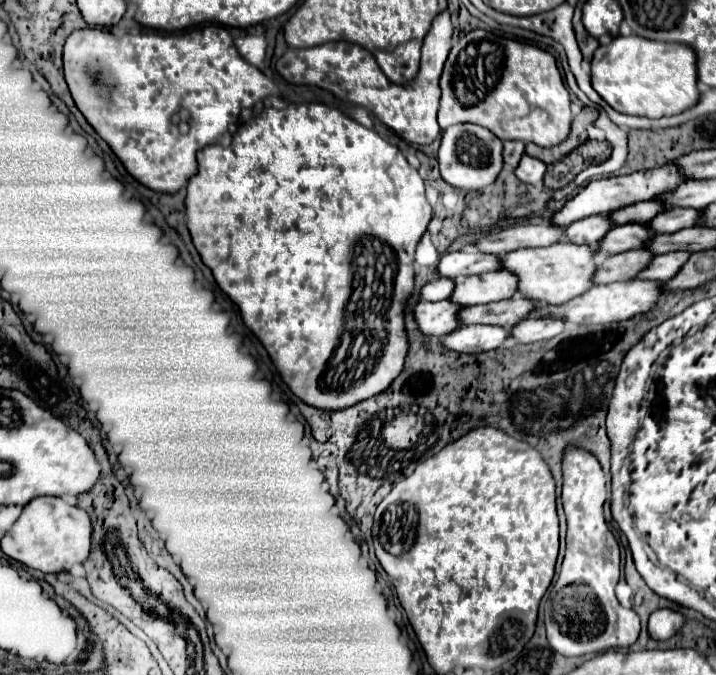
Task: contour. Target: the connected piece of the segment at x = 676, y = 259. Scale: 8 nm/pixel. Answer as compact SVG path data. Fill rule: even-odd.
M669 252L669 254L661 254L661 256L655 256L647 268L643 268L635 278L637 280L659 280L659 282L665 282L669 278L673 278L679 268L687 262L689 254L687 252Z

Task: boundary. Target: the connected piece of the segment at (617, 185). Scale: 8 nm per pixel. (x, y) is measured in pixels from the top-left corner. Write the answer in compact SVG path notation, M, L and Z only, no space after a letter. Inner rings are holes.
M665 164L665 166L655 168L655 170L639 170L639 172L633 172L633 174L627 174L627 176L613 176L613 178L593 180L575 198L567 200L565 206L561 210L557 210L551 216L549 222L553 226L561 226L563 228L563 226L569 226L571 222L577 222L577 220L587 218L587 216L611 214L613 210L619 210L623 206L629 206L629 204L635 204L635 202L643 202L643 200L651 200L657 194L673 190L679 184L679 180L681 180L679 170L673 164Z

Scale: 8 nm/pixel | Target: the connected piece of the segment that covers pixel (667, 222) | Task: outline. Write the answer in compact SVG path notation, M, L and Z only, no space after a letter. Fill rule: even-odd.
M671 208L663 210L649 222L649 230L653 234L663 234L663 232L677 232L683 228L691 228L697 224L699 210L683 210L683 208Z

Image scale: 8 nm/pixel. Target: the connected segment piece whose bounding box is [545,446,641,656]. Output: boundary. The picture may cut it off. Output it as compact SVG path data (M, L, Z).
M567 446L563 450L561 470L563 470L561 500L563 500L563 510L567 516L567 550L565 550L559 580L555 582L549 594L551 602L545 614L547 640L563 656L585 656L585 654L597 654L603 650L607 652L613 648L629 648L637 640L641 628L639 628L639 616L633 610L623 608L619 600L615 598L615 586L619 582L619 544L615 536L609 532L603 518L603 504L607 498L605 474L595 454L579 446Z

